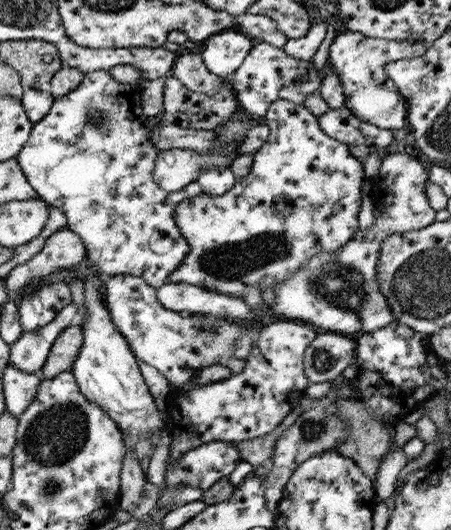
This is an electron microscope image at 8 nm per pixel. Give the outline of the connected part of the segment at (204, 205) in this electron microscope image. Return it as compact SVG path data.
M282 99L269 107L263 124L270 130L269 137L254 152L252 169L246 176L238 177L226 194L202 193L178 205L178 226L186 230L194 254L186 258L186 266L182 266L178 274L170 274L168 282L193 283L242 297L250 286L274 291L310 257L340 250L358 231L365 170L362 170L362 162L350 154L348 145L322 131L318 117L306 107L290 105Z

